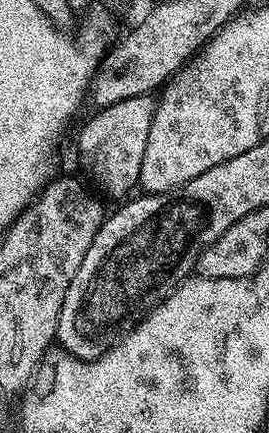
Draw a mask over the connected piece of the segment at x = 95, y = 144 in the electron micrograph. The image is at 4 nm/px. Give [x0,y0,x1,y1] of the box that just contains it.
[78,94,156,199]

